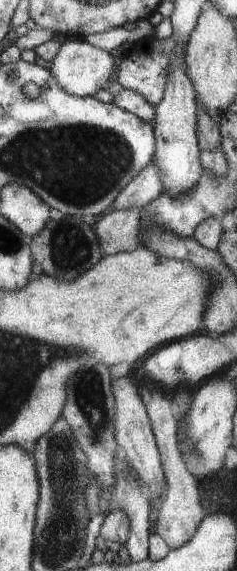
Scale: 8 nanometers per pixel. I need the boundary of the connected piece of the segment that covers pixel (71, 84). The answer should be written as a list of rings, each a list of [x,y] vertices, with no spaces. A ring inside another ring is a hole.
[[[81,38],[64,40],[59,55],[50,63],[50,69],[59,80],[62,88],[65,88],[71,95],[79,97],[93,97],[108,85],[114,71],[114,56],[108,49],[94,47]]]

